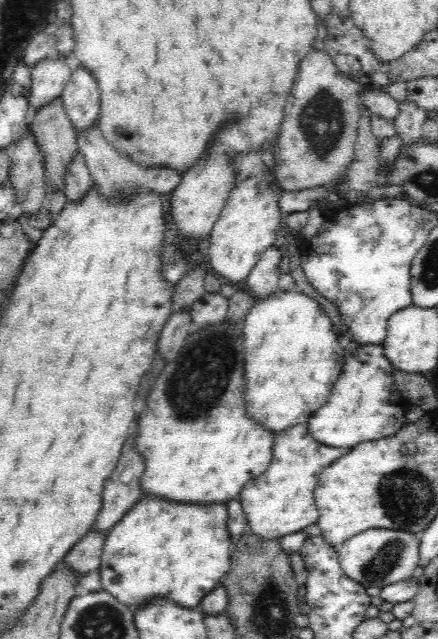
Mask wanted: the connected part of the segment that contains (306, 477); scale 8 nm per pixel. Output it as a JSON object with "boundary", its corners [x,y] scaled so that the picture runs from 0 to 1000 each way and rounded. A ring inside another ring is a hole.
{"boundary":[[[703,664],[674,665],[630,679],[616,729],[596,743],[571,750],[546,775],[566,812],[566,828],[598,842],[639,844],[721,818],[728,798],[717,767],[731,740],[753,729],[753,723],[792,710],[792,704],[792,700],[751,700],[717,689],[703,678]]]}

